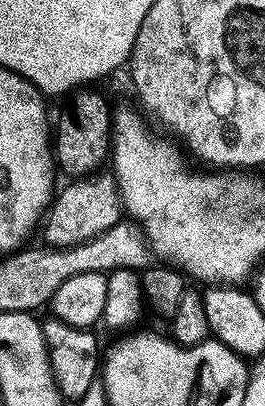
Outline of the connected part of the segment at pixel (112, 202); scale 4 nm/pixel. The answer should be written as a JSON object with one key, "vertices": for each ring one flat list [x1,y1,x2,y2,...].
{"vertices":[[98,171,91,176,71,180,57,190,56,196,50,202,50,208,44,217,44,229,46,225,45,244,51,249,67,249,73,245,79,245,85,241,91,241,96,235,111,229,113,225,123,220,124,210,122,200,118,197,118,185,114,182,113,172]]}

